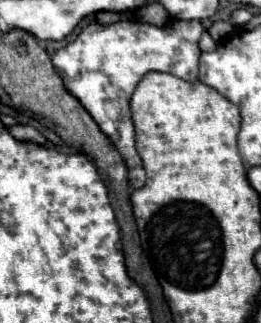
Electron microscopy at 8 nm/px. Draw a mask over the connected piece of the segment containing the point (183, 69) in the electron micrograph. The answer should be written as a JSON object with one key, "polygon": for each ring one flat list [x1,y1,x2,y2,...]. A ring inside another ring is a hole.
{"polygon":[[118,21,108,27,88,25,70,45,62,47,52,55,52,63,58,69,58,75,64,79,66,89,78,97,86,111,94,117,100,129,112,139,120,155,128,165,128,179,132,189,140,189,146,183,146,173,138,151,134,147,134,125,130,119,130,95,138,81,148,71,172,73,186,81,198,79,198,39,204,27,200,21,178,21,166,23,164,27,154,27,148,23],[118,79,120,79,120,101,118,101],[108,103,120,103,120,133,116,121,108,115]]}

